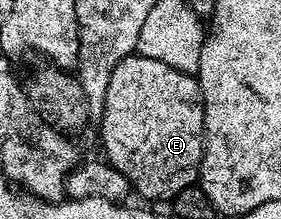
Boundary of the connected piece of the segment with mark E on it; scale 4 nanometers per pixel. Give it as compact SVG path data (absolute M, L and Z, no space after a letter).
M134 53L129 58L124 58L114 68L110 76L110 84L106 88L106 104L103 114L99 115L100 122L100 142L104 145L103 157L112 168L117 169L122 176L128 178L131 189L142 197L149 198L152 202L171 203L173 198L178 196L186 188L197 185L200 176L200 165L204 159L204 101L200 95L199 81L191 73L170 68L170 64L162 64L162 60L150 60L146 56Z

